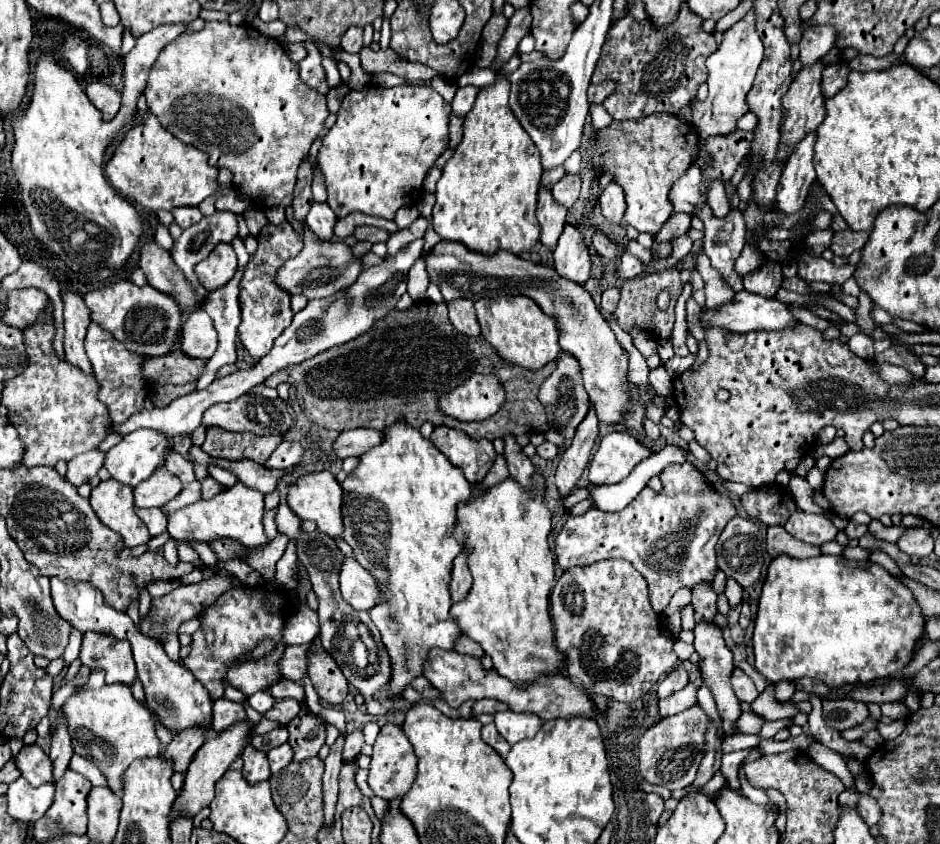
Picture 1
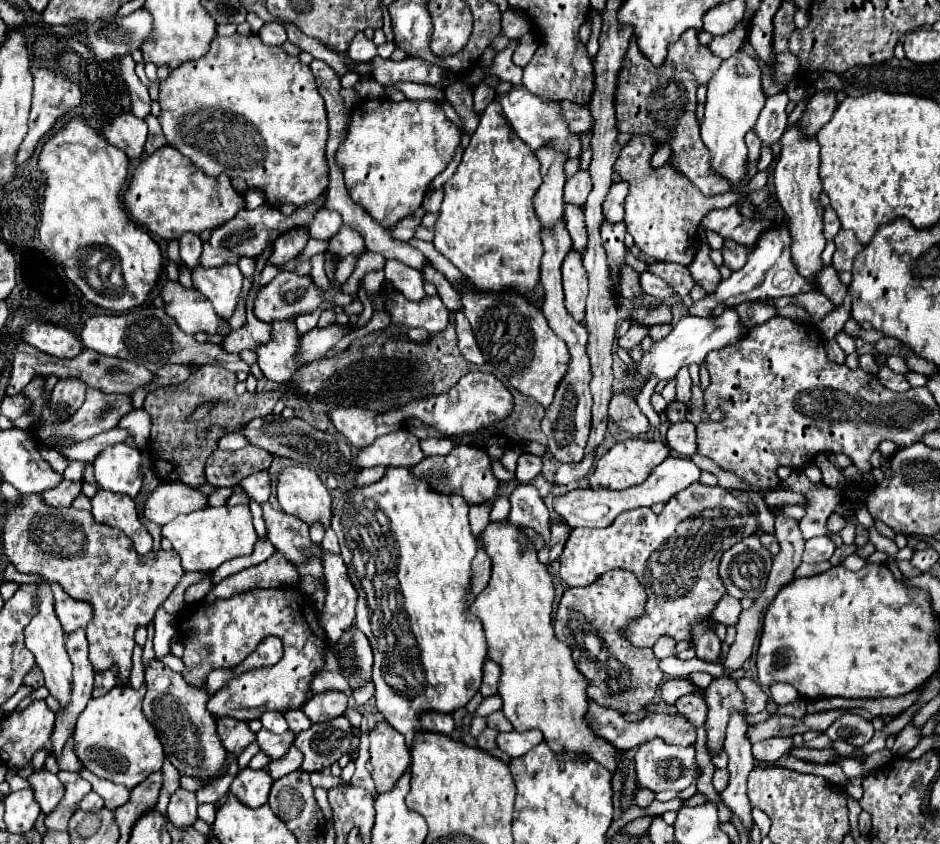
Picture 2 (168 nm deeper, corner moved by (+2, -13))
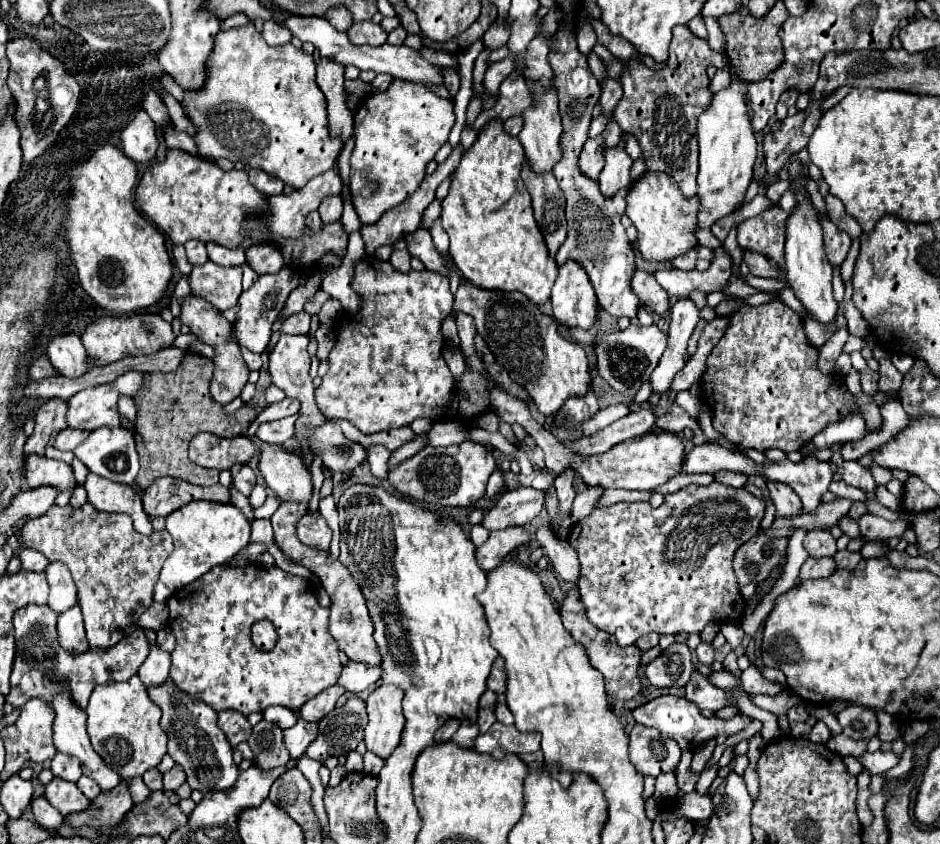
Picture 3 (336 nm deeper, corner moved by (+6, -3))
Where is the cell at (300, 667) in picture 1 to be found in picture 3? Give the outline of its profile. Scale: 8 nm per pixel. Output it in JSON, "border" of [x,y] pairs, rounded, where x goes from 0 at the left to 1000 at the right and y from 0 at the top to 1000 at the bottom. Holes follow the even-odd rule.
{"border":[[[369,784],[369,789],[365,789],[365,796],[363,796],[359,810],[376,822],[382,822],[382,820],[390,818],[393,813],[401,810],[403,806],[405,806],[405,789]]]}

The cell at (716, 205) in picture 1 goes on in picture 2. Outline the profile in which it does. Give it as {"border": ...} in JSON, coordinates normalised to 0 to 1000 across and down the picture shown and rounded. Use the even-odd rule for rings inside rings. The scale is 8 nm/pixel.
{"border":[[[731,36],[724,45],[712,55],[712,64],[703,78],[695,78],[688,88],[676,88],[676,78],[682,73],[690,73],[682,66],[678,55],[678,43],[669,50],[669,62],[663,69],[663,81],[656,88],[656,107],[654,107],[654,140],[656,154],[669,159],[690,159],[701,171],[712,168],[716,175],[716,194],[724,206],[729,206],[750,232],[763,232],[778,225],[771,211],[763,211],[759,206],[759,197],[754,197],[754,178],[744,164],[744,147],[739,140],[739,109],[744,102],[752,100],[759,85],[765,81],[767,69],[759,64],[752,55],[744,52],[741,36]]]}

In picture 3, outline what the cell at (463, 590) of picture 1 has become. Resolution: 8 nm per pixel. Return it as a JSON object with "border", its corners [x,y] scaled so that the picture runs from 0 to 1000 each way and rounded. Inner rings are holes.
{"border":[[[554,623],[522,630],[520,640],[507,649],[507,666],[514,675],[524,675],[544,654],[548,654],[554,647],[561,647],[565,640],[567,640],[567,633]]]}

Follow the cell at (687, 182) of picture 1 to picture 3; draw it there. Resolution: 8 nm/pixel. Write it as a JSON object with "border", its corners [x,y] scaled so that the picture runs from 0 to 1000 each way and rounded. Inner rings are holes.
{"border":[[[829,244],[812,251],[810,256],[793,261],[784,270],[784,284],[786,291],[793,296],[810,299],[820,308],[827,308],[827,313],[833,315],[833,289],[835,289],[835,265],[837,265],[839,251],[831,249]]]}

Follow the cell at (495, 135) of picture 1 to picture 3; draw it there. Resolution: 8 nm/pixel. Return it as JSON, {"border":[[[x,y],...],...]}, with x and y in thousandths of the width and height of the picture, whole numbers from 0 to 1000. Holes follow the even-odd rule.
{"border":[[[524,142],[507,164],[507,168],[493,182],[486,201],[482,204],[482,218],[478,232],[471,237],[471,270],[478,277],[480,291],[478,301],[484,315],[495,325],[507,341],[533,344],[533,346],[554,346],[567,360],[576,363],[586,353],[586,341],[593,329],[593,313],[584,303],[580,282],[567,258],[565,232],[554,213],[554,194],[559,190],[556,173],[552,164],[535,156],[535,145]]]}

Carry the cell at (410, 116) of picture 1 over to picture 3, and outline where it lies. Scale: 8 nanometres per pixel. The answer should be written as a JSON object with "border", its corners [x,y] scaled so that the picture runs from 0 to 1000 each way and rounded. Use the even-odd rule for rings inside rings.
{"border":[[[418,95],[412,109],[390,114],[378,133],[378,178],[373,185],[373,237],[376,246],[386,265],[399,265],[407,251],[424,244],[437,227],[444,225],[452,209],[452,197],[461,190],[465,178],[476,168],[482,152],[484,135],[482,121],[467,116],[452,102]],[[384,204],[393,204],[393,216],[386,213]]]}

